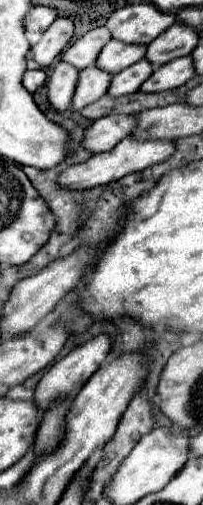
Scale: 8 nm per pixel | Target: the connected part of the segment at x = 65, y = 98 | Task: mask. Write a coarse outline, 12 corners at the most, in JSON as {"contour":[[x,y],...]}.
{"contour":[[57,63],[47,83],[57,111],[71,105],[79,69]]}

